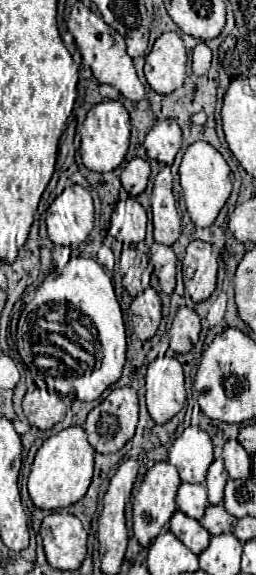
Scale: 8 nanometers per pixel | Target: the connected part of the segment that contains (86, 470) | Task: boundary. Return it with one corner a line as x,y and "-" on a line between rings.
67,427
51,435
37,451
29,475
29,495
39,509
63,509
77,503
85,493
93,477
95,449
87,441
83,427

